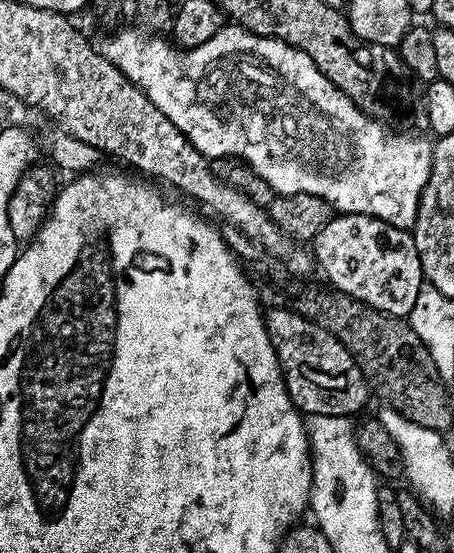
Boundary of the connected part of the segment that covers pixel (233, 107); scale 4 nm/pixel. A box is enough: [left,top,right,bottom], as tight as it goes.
[99,23,433,230]

